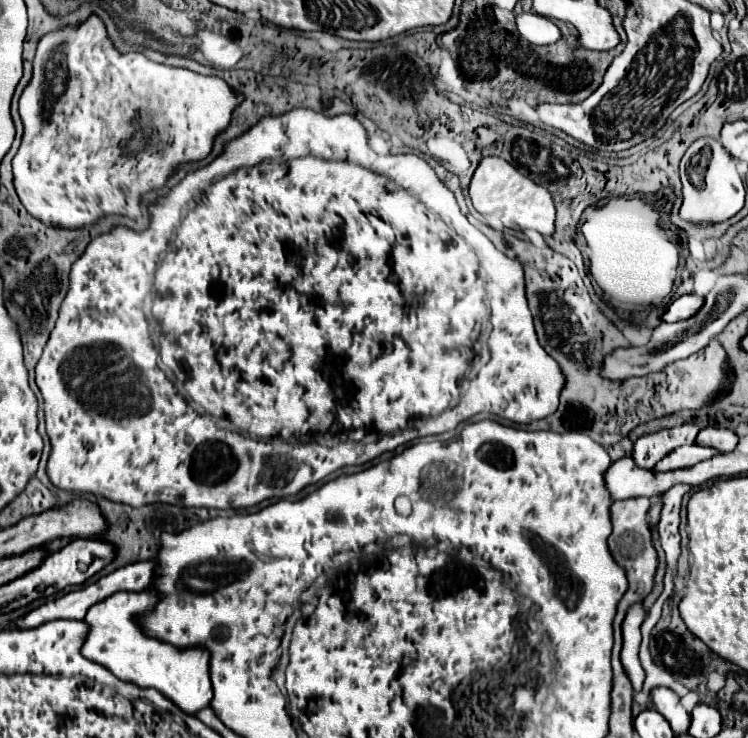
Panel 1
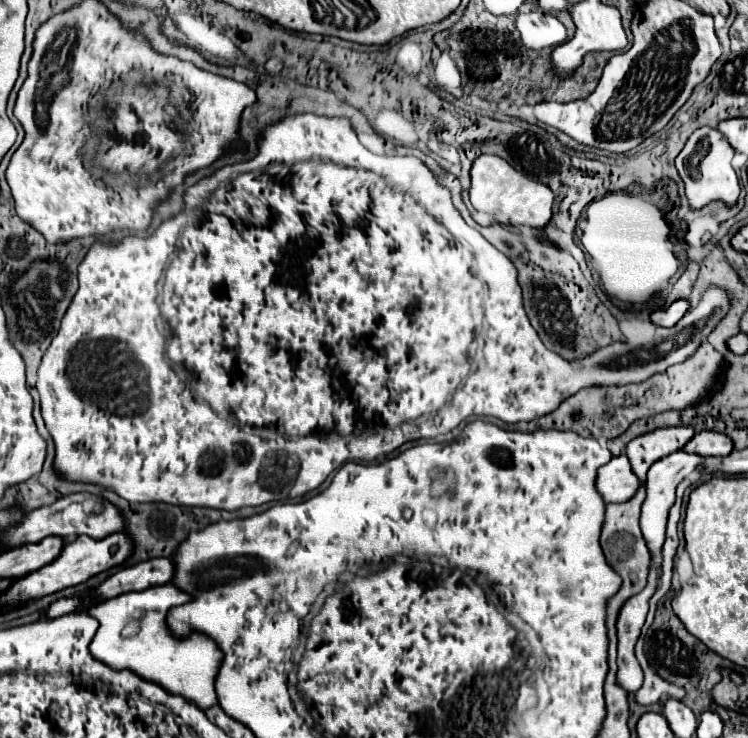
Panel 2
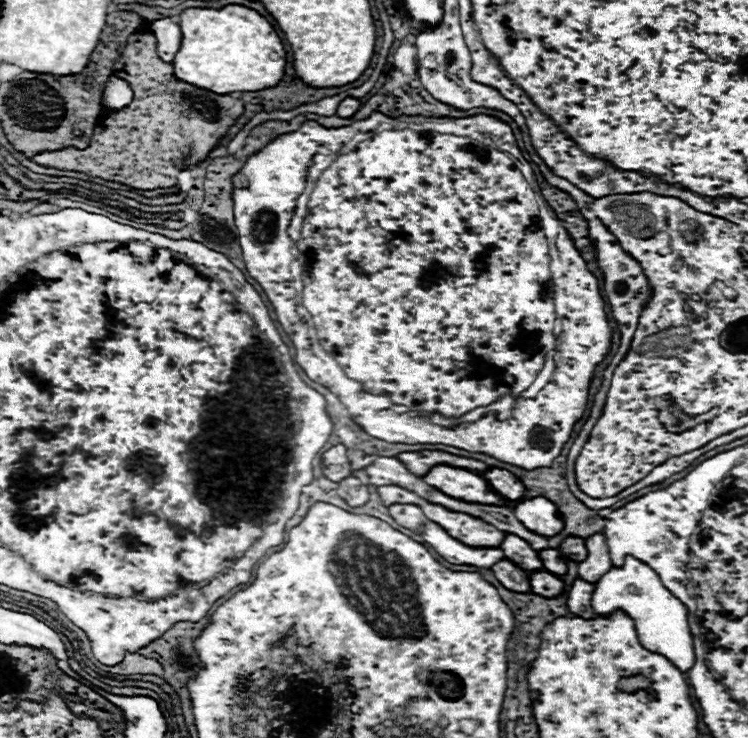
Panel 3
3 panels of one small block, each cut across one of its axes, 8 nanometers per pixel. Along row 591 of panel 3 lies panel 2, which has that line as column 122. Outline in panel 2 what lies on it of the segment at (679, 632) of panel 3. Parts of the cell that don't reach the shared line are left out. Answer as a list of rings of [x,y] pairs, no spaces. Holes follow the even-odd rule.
[[[174,584],[154,586],[146,588],[142,592],[130,592],[120,594],[118,598],[102,602],[102,606],[94,606],[94,610],[88,610],[98,622],[100,628],[90,644],[90,652],[104,664],[110,664],[116,670],[128,668],[136,672],[138,676],[160,684],[172,694],[180,694],[192,702],[196,702],[202,710],[208,710],[210,706],[218,704],[218,694],[214,688],[216,674],[220,672],[222,654],[218,654],[218,644],[206,634],[190,632],[186,638],[178,638],[170,626],[166,624],[166,614],[172,606],[182,606],[190,602],[192,596],[180,590]],[[138,618],[140,620],[140,632],[132,638],[122,636],[122,628]]]

